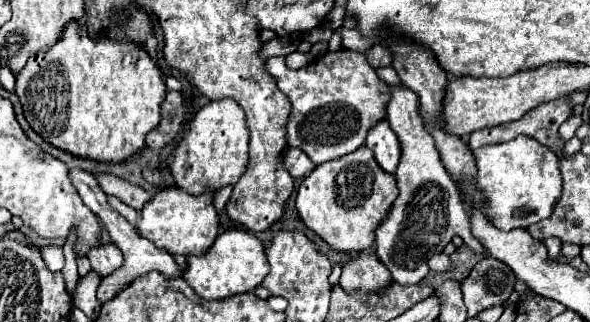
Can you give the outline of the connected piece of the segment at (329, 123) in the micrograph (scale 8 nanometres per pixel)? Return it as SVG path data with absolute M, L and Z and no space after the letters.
M340 49L336 53L326 53L318 57L314 63L302 67L300 71L286 69L284 57L270 57L266 63L268 73L276 79L278 89L292 103L292 113L288 119L288 145L300 147L302 151L318 151L318 163L326 163L330 159L344 157L354 149L362 147L368 131L386 117L388 105L388 85L376 75L376 69L370 67L366 57L356 51Z

